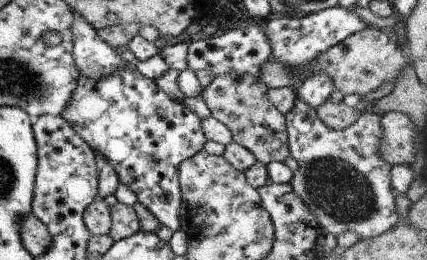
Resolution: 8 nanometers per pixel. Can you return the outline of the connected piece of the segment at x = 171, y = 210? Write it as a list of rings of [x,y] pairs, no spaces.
[[[121,67],[118,71],[113,71],[111,74],[101,77],[99,80],[93,80],[88,76],[80,74],[72,98],[69,99],[65,111],[60,115],[73,127],[73,130],[89,144],[94,152],[96,151],[99,155],[103,155],[107,159],[107,162],[116,170],[120,182],[127,186],[129,190],[132,190],[135,196],[138,196],[138,202],[145,205],[145,208],[148,208],[153,213],[153,216],[157,218],[162,226],[169,227],[171,230],[174,230],[174,232],[180,229],[181,213],[179,208],[181,208],[181,202],[183,200],[178,181],[178,168],[181,162],[189,157],[195,156],[195,154],[203,149],[204,144],[208,141],[201,126],[202,120],[194,112],[189,111],[181,100],[169,98],[167,93],[158,87],[157,82],[151,80],[146,75],[142,75],[137,69],[127,70]]]

